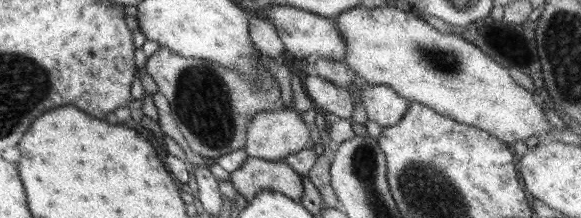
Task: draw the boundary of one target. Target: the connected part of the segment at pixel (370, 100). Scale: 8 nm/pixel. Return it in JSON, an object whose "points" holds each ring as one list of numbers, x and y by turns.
{"points":[[369,85,361,91,359,101,363,103,368,119,383,128,397,125,410,104,407,99,395,93,394,89,384,85]]}

